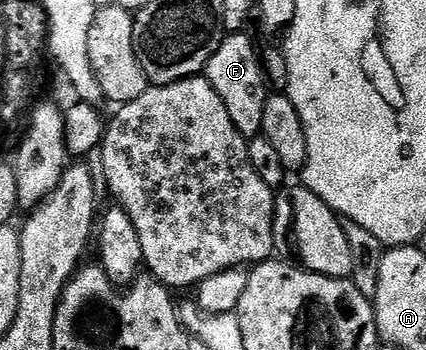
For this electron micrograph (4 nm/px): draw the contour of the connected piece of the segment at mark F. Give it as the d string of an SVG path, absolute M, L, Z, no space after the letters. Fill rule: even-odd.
M232 32L225 37L224 43L210 56L206 77L218 92L222 104L226 104L226 113L234 120L234 128L242 132L246 139L255 138L262 128L262 111L266 108L266 100L270 87L264 77L261 55L256 54L256 46L247 38L247 33Z

